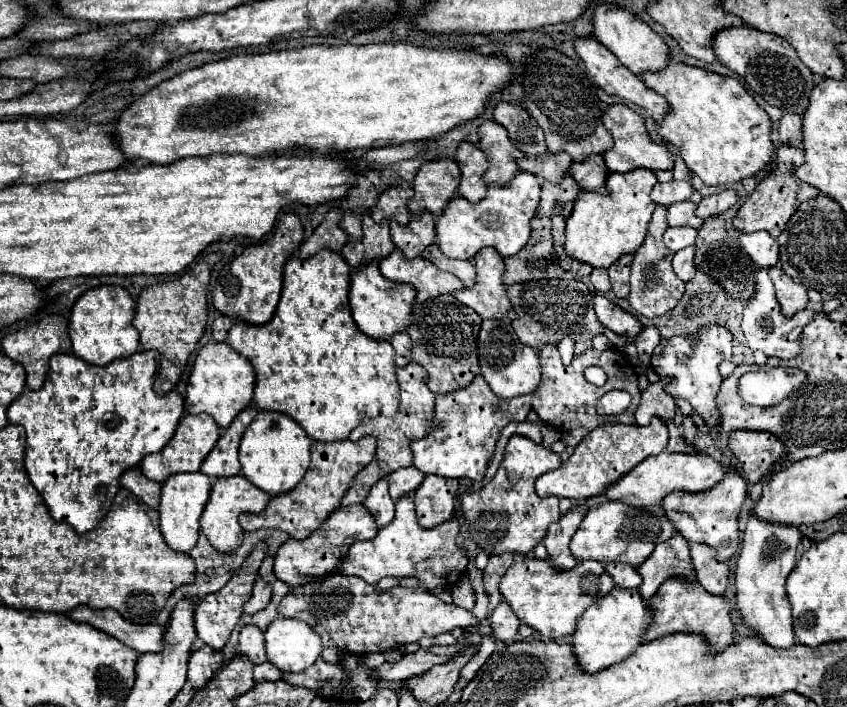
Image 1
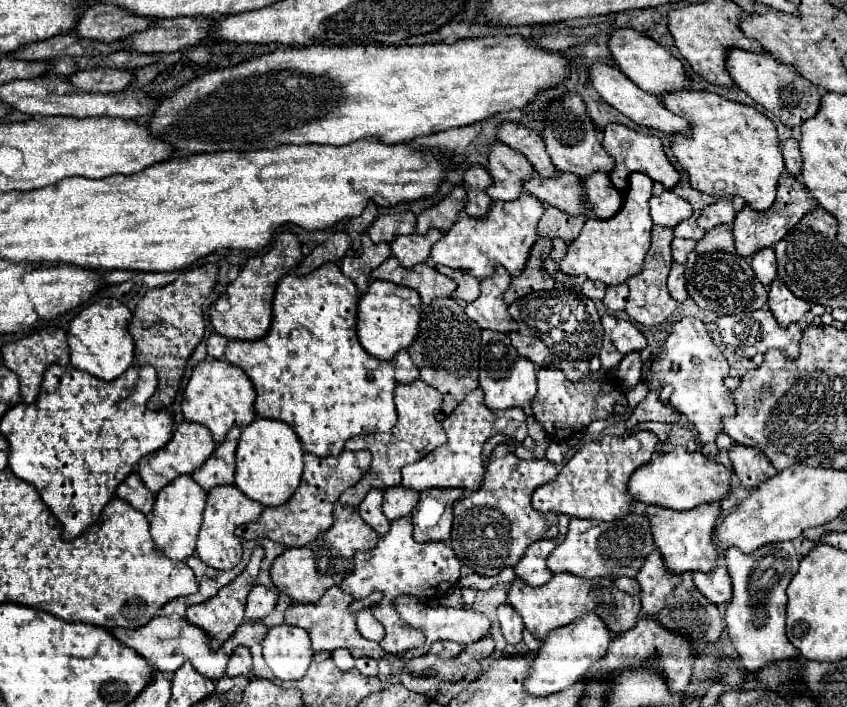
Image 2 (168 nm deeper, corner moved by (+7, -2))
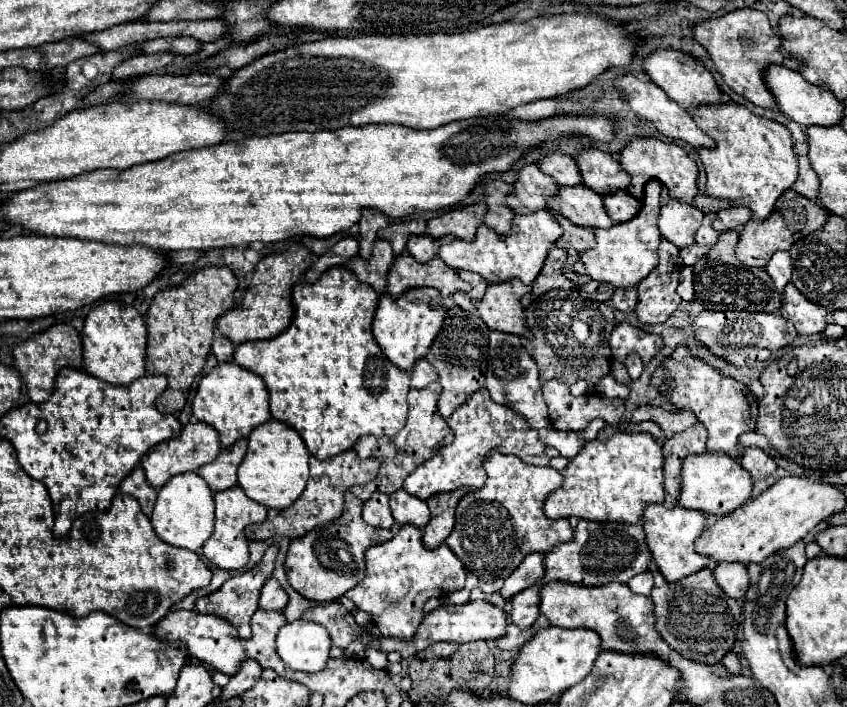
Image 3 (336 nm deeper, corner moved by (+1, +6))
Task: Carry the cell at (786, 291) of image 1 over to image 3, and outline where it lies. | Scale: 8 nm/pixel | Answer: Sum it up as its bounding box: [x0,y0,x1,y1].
[780,284,828,336]

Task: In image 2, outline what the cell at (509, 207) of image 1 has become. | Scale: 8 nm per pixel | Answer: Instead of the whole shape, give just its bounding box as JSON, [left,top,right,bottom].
[430,192,544,280]

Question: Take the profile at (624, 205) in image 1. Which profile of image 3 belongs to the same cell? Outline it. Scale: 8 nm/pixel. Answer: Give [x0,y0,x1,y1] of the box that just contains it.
[572,180,662,288]

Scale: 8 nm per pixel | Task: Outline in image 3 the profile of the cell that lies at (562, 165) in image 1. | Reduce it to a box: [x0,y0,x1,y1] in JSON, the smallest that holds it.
[548,184,612,228]

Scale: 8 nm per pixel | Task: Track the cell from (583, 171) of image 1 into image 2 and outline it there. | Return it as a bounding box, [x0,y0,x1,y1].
[584,172,622,218]

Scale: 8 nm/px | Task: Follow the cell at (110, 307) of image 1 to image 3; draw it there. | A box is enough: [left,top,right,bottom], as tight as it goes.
[82,300,146,384]

